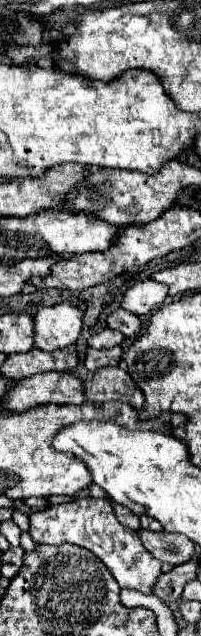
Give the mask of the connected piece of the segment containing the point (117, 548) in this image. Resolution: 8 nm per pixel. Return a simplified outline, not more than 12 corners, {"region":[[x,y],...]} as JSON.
{"region":[[108,499],[30,513],[36,543],[92,551],[122,589],[148,595],[162,563]]}

